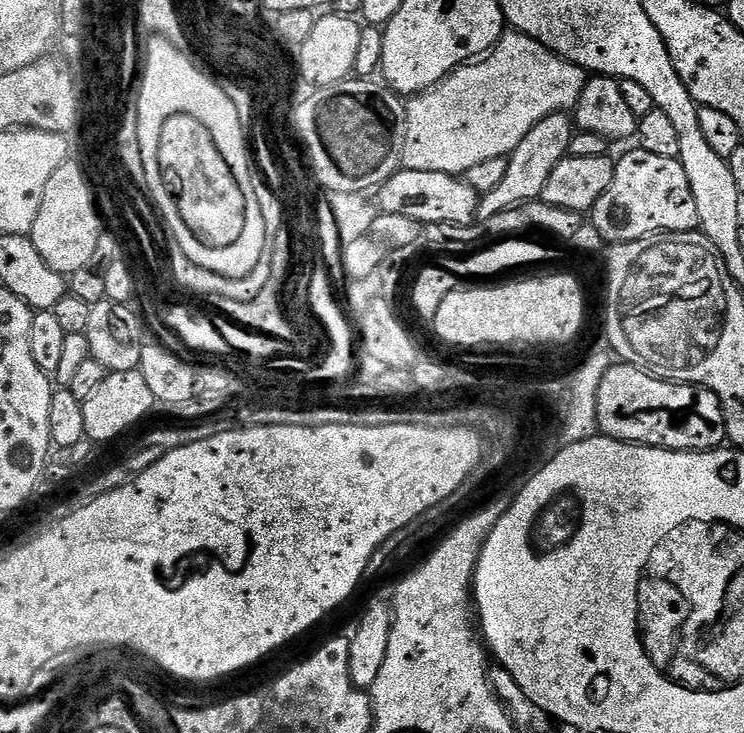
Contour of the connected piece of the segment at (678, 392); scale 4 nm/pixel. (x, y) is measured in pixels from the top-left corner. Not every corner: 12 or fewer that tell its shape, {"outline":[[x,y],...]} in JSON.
{"outline":[[616,362],[605,436],[671,452],[728,440],[716,393]]}

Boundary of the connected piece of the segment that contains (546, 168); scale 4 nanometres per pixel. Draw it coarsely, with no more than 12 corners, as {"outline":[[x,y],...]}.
{"outline":[[567,111],[537,122],[508,157],[506,178],[481,195],[476,220],[543,197],[568,155]]}

